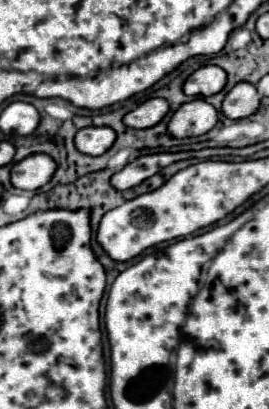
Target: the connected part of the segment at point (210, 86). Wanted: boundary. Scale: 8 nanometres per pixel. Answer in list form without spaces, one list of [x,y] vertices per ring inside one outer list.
[[[206,65],[206,67],[200,67],[198,71],[194,71],[188,77],[188,81],[184,83],[184,93],[186,95],[208,97],[208,95],[214,95],[214,93],[222,91],[226,81],[228,81],[228,75],[222,67]]]

